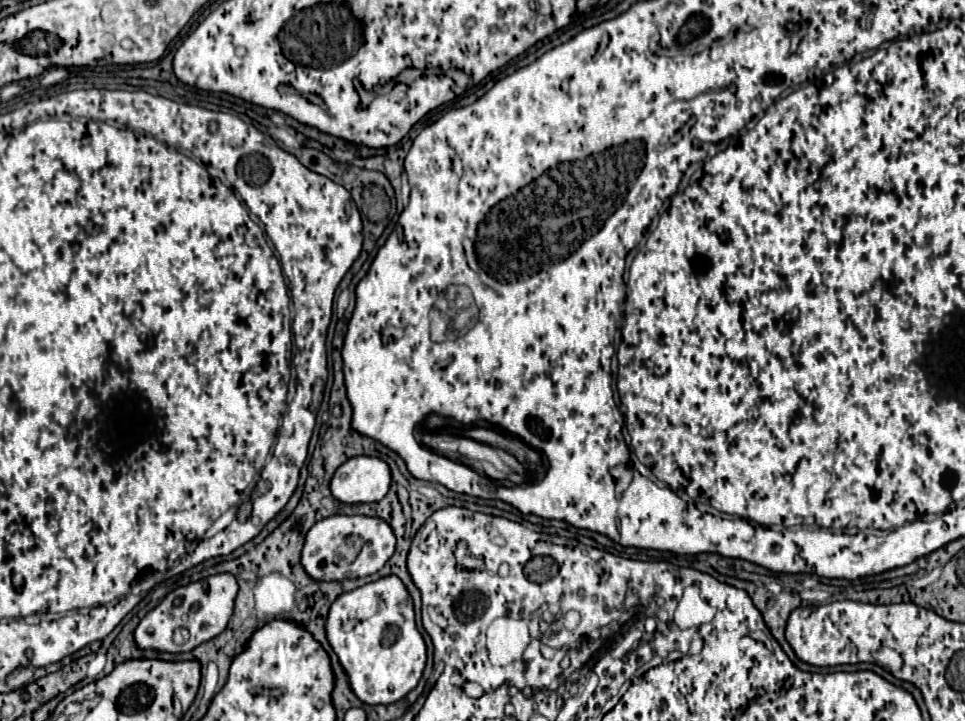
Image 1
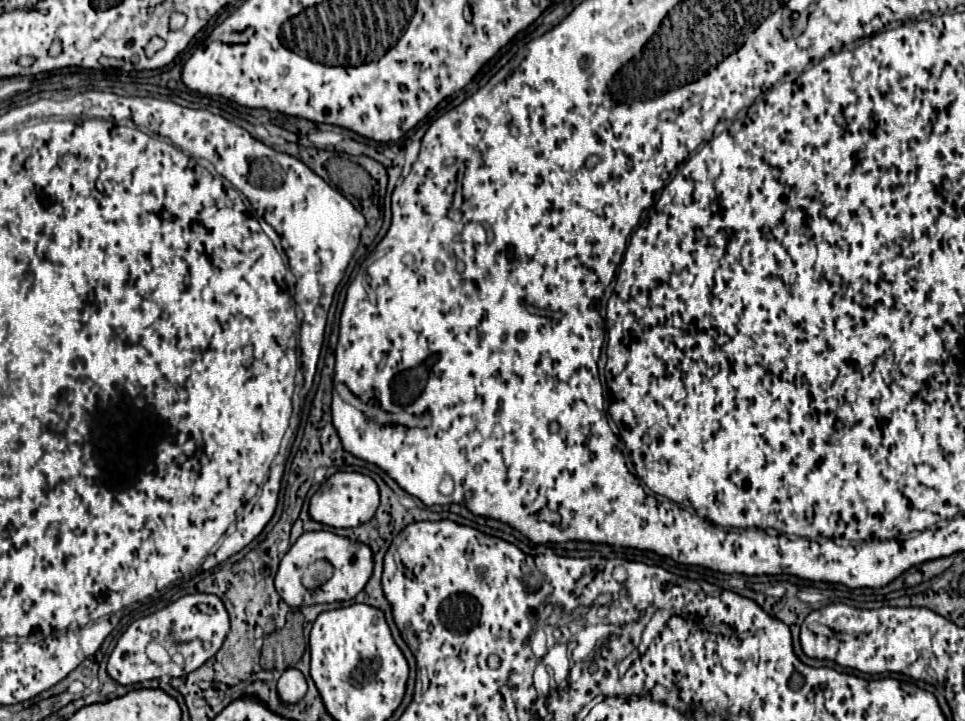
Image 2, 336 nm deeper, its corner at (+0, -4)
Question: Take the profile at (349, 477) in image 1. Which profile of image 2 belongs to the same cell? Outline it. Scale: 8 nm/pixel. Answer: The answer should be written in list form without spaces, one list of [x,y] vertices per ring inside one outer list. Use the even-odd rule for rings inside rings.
[[[336,472],[326,480],[320,492],[310,498],[308,514],[312,520],[332,528],[356,528],[376,514],[378,500],[380,500],[378,486],[370,476],[358,472]]]

